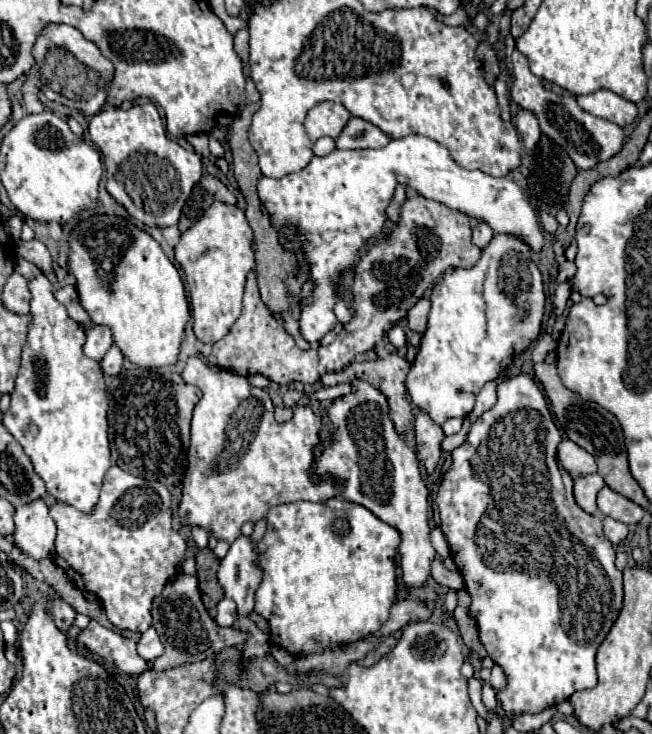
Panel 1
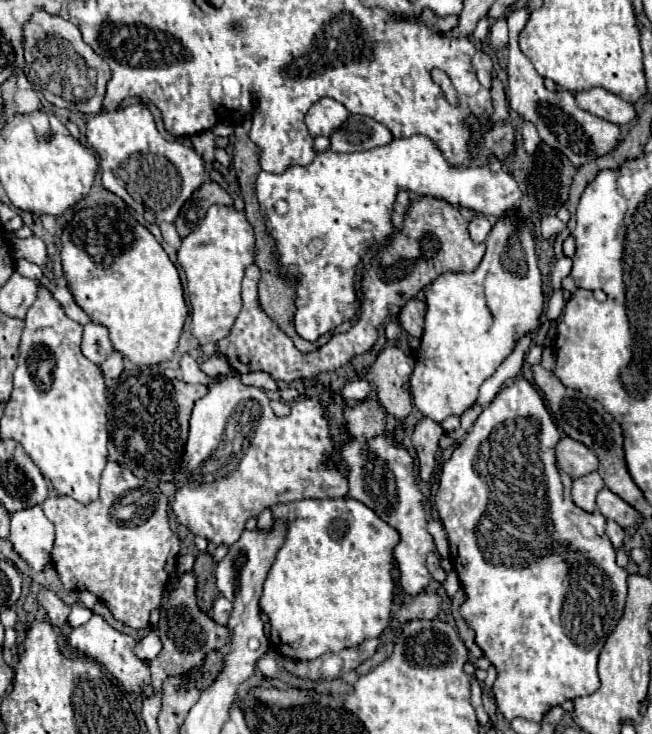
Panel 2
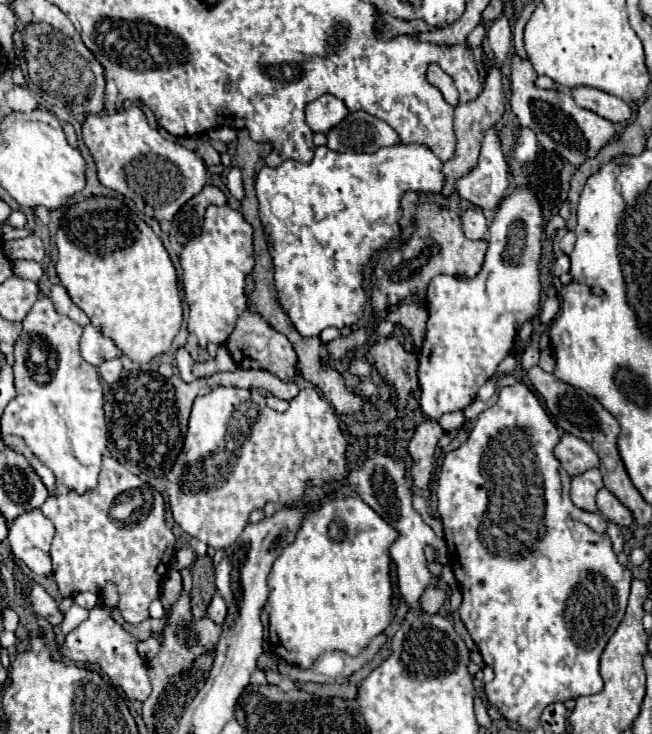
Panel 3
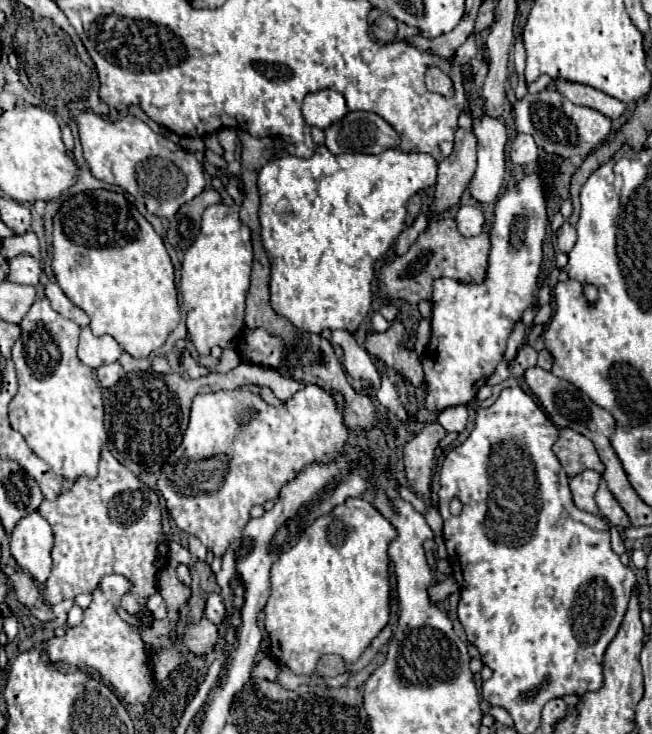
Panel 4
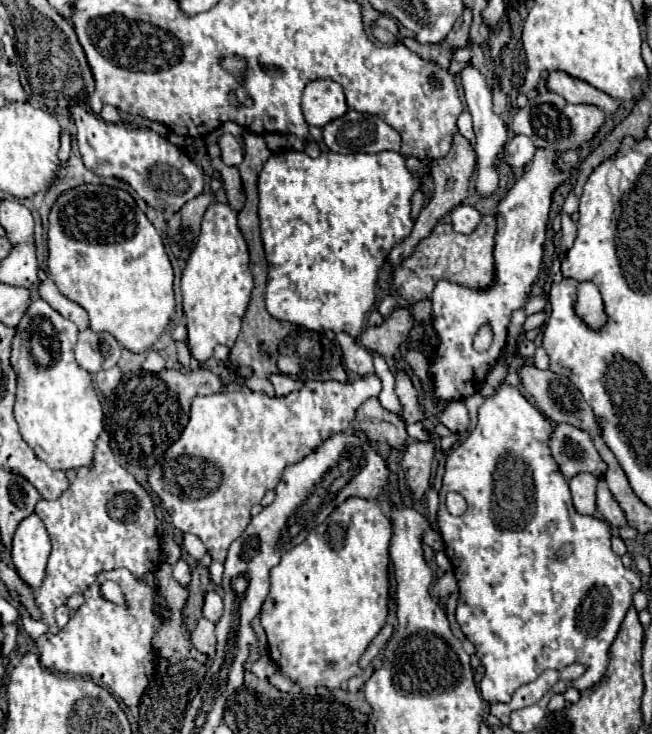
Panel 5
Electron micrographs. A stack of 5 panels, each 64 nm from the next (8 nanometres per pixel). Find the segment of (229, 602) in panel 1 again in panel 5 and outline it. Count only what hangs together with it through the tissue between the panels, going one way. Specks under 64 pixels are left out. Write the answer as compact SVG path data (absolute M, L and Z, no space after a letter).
M208 592L206 594L206 604L204 604L204 618L208 618L210 622L218 622L222 616L222 598L216 592Z

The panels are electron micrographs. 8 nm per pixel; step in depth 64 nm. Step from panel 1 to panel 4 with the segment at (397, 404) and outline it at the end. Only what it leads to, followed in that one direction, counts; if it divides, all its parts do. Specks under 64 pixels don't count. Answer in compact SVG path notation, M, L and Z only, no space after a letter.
M396 320L384 334L370 334L366 338L366 350L370 356L374 356L378 362L382 362L388 368L394 368L408 384L420 386L424 382L424 372L420 355L414 350L402 347L404 326Z

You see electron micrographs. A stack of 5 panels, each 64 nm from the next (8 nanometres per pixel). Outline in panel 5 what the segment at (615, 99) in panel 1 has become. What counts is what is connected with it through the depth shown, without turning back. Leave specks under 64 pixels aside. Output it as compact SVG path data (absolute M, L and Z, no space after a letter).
M550 72L546 86L572 104L592 104L602 108L606 114L614 114L618 110L618 102L612 96L600 92L588 82L568 76L566 72Z

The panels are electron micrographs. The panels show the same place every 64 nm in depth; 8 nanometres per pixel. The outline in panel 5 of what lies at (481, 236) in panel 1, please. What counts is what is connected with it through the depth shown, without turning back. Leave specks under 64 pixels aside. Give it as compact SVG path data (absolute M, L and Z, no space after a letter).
M462 204L450 212L450 222L452 222L454 230L460 234L472 234L476 230L476 226L480 224L480 220L482 220L482 214L472 206Z

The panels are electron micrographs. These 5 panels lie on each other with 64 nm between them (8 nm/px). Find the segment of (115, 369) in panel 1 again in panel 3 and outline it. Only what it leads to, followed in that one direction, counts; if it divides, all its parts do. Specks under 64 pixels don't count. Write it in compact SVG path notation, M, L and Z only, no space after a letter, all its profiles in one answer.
M120 358L106 360L104 364L98 366L98 372L100 372L100 376L102 376L104 382L114 384L114 382L120 378L120 372L122 372L122 360L120 360Z

